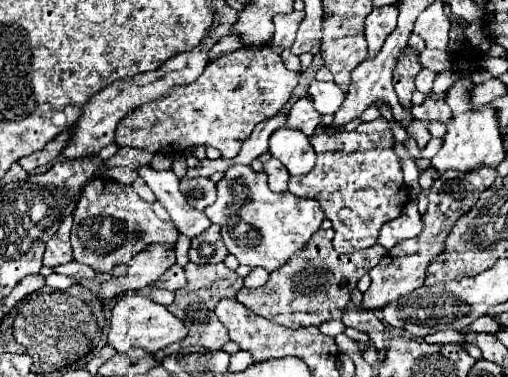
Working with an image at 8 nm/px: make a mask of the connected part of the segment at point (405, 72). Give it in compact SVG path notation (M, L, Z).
M410 48L404 50L400 54L400 60L398 60L398 66L394 70L394 88L396 88L396 94L400 98L400 104L410 110L412 108L412 92L414 92L414 78L416 74L422 70L422 66L418 64L418 54L412 52Z

